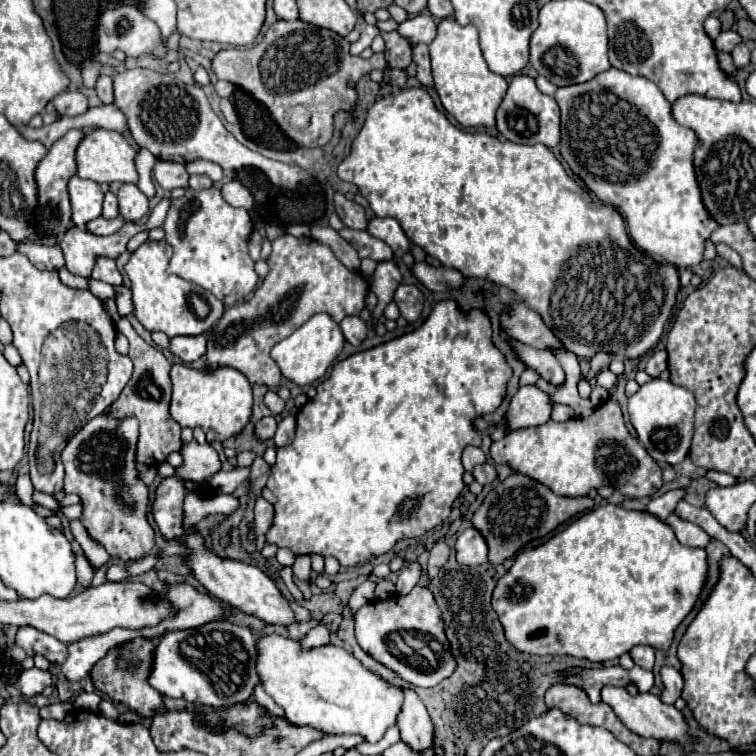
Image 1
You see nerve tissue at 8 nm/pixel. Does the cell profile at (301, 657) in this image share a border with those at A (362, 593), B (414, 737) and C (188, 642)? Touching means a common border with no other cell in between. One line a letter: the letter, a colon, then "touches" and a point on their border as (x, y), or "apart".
A: apart
B: touches (401, 704)
C: touches (255, 662)

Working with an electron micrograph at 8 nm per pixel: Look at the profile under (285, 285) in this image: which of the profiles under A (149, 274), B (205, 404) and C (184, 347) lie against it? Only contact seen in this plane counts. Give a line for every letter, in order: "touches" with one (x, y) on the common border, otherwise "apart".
A: touches (218, 320)
B: touches (233, 368)
C: touches (206, 344)

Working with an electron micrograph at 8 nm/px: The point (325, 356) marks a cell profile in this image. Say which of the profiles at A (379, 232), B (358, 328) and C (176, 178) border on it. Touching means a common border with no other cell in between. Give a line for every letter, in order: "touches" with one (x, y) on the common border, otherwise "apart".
A: apart
B: touches (342, 332)
C: apart

